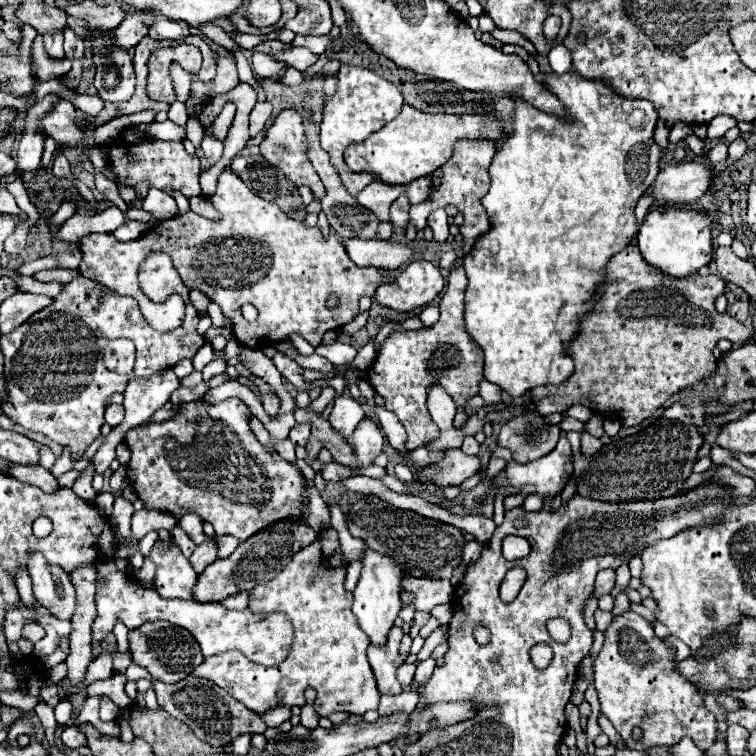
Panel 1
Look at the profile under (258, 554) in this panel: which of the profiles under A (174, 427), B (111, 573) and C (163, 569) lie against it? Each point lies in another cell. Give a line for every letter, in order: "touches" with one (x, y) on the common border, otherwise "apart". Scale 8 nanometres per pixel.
A: touches (270, 527)
B: touches (206, 603)
C: touches (192, 586)

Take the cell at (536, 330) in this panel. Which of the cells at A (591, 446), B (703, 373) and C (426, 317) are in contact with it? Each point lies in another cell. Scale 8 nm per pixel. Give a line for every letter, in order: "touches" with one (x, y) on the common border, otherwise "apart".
A: apart
B: touches (580, 323)
C: apart

